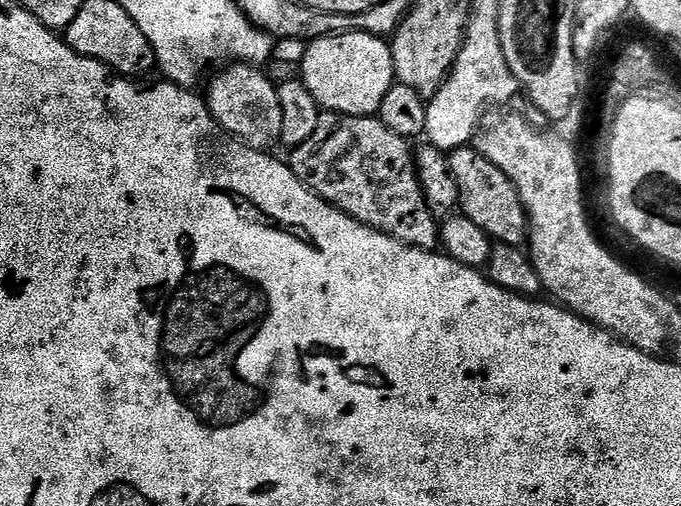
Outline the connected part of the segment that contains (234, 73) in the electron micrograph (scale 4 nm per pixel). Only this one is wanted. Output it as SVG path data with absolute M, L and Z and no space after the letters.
M239 62L221 67L212 81L209 79L206 103L217 125L227 135L236 137L250 148L272 150L280 144L282 134L282 102L278 102L277 85L263 76L259 67Z

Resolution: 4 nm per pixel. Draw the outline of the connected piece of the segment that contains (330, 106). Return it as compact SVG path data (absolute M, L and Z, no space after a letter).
M348 31L311 41L305 47L304 61L298 65L298 76L321 109L347 116L376 116L386 90L396 80L396 71L387 39L368 32Z

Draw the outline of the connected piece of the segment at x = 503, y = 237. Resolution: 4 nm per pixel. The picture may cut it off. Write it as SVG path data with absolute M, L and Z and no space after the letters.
M465 146L455 148L447 153L450 162L450 171L454 173L454 182L458 182L459 211L478 230L488 235L489 241L497 244L523 245L529 239L528 214L524 210L524 204L520 201L518 190L490 158L480 153L479 147Z

